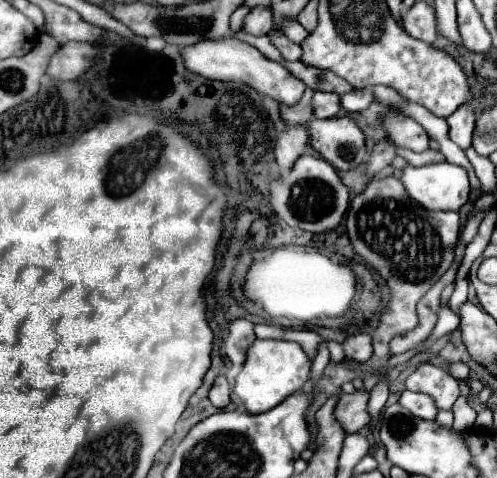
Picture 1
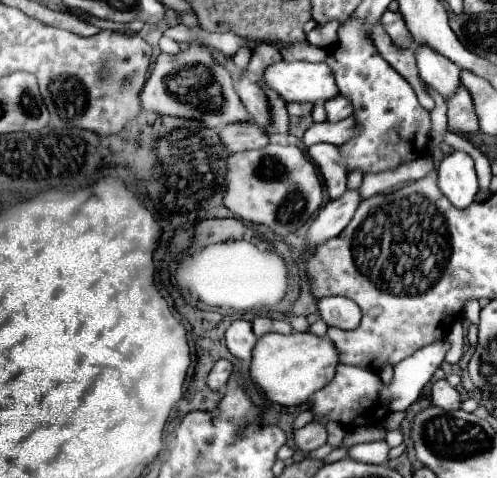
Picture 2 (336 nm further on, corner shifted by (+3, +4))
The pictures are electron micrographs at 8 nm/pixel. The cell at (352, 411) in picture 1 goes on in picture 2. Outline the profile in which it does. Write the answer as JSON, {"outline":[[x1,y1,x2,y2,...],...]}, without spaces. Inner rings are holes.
{"outline":[[307,423,305,427,295,431,293,439,295,439,295,447,299,451,307,453,307,451,313,451,313,449,325,445,325,441,327,441,327,429,323,425,319,425,319,423]]}

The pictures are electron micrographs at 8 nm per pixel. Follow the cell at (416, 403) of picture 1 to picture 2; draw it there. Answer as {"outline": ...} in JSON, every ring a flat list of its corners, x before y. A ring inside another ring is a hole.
{"outline":[[441,379,433,385,431,397,433,397,433,405,437,405,437,407,461,409,461,393,455,387,451,387,445,379]]}

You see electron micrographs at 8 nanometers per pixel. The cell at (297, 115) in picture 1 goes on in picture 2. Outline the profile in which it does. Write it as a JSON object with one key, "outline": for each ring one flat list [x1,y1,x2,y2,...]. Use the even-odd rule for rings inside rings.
{"outline":[[233,123,219,129,219,139,229,153,259,149,269,143,269,135,255,123]]}

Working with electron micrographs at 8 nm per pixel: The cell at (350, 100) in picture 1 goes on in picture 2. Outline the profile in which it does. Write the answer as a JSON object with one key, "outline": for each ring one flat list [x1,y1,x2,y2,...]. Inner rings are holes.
{"outline":[[337,95,325,103,327,111,327,121,343,121,353,113,351,101,347,101,343,95]]}

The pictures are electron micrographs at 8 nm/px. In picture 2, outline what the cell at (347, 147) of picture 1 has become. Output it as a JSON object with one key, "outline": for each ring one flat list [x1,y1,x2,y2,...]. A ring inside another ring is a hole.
{"outline":[[319,143,307,149,309,159,319,167,321,177,325,181,329,199,339,199,343,195,343,191,347,191,345,183,347,183,347,167,343,163,343,157,339,155,335,145,329,143]]}

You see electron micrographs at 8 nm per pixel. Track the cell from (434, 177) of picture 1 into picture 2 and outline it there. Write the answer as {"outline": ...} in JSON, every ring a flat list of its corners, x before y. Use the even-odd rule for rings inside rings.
{"outline":[[453,151,447,155,439,165,439,177,437,177,439,189,443,195,459,209,465,209,473,203,479,183,473,159,463,151]]}

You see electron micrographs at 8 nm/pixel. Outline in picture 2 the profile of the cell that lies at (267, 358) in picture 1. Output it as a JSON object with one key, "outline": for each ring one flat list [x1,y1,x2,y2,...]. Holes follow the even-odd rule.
{"outline":[[311,331,305,333,267,333,263,335,255,349,251,359,251,379,263,389,265,397,271,403,279,405,303,405,309,401,309,397,323,389,333,377,335,367,339,365,339,353,335,351,335,345,327,337,317,337]]}

